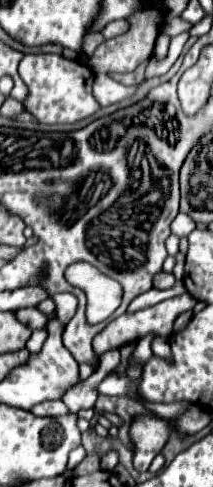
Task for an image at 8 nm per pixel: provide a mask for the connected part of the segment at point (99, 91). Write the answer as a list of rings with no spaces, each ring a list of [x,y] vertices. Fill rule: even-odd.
[[[101,73],[95,77],[93,83],[93,95],[101,105],[111,105],[111,103],[119,103],[123,99],[129,99],[131,95],[135,95],[137,87],[125,87],[117,81],[113,81],[109,75]]]

